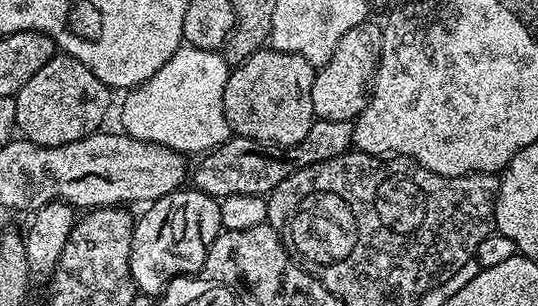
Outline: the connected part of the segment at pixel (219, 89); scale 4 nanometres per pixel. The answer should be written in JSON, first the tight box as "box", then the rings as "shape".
{"box":[125,44,231,156],"shape":[[[186,44],[149,80],[125,96],[125,122],[131,138],[159,143],[187,156],[204,154],[224,144],[231,129],[224,114],[225,84],[231,68],[222,53]]]}

